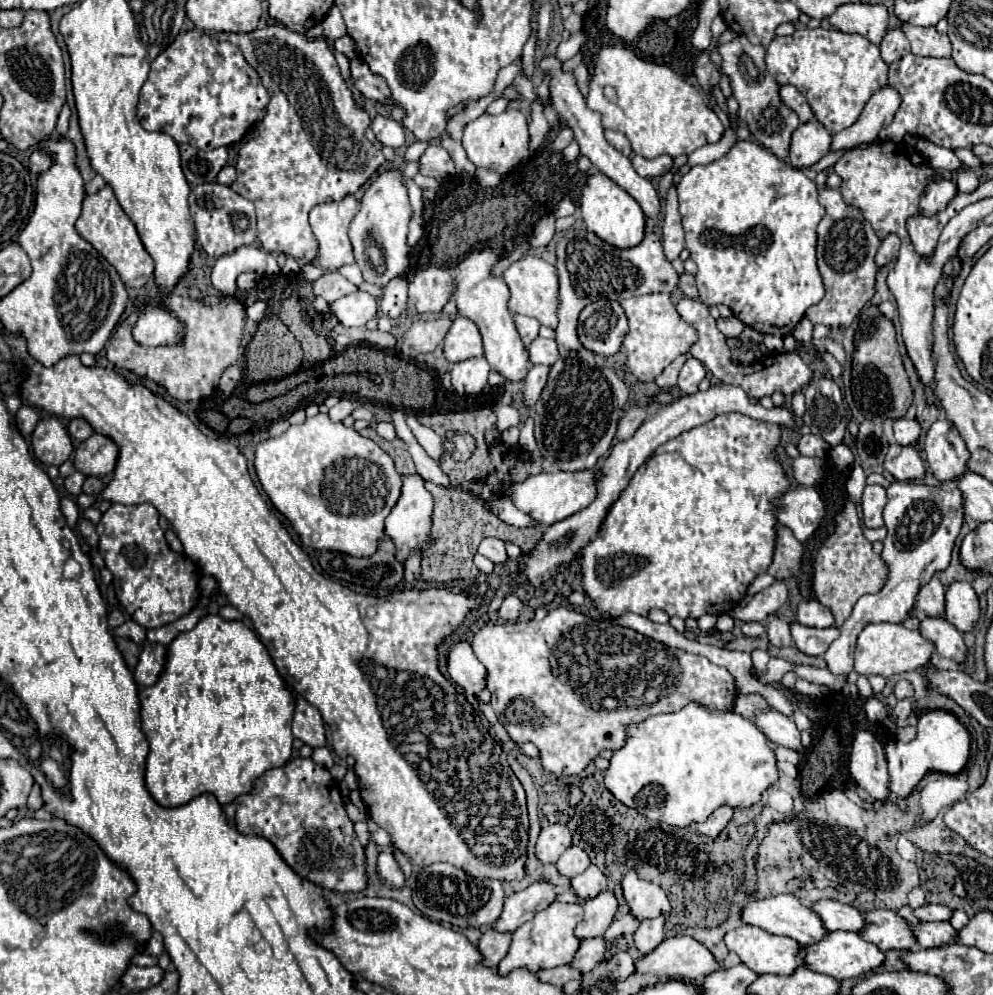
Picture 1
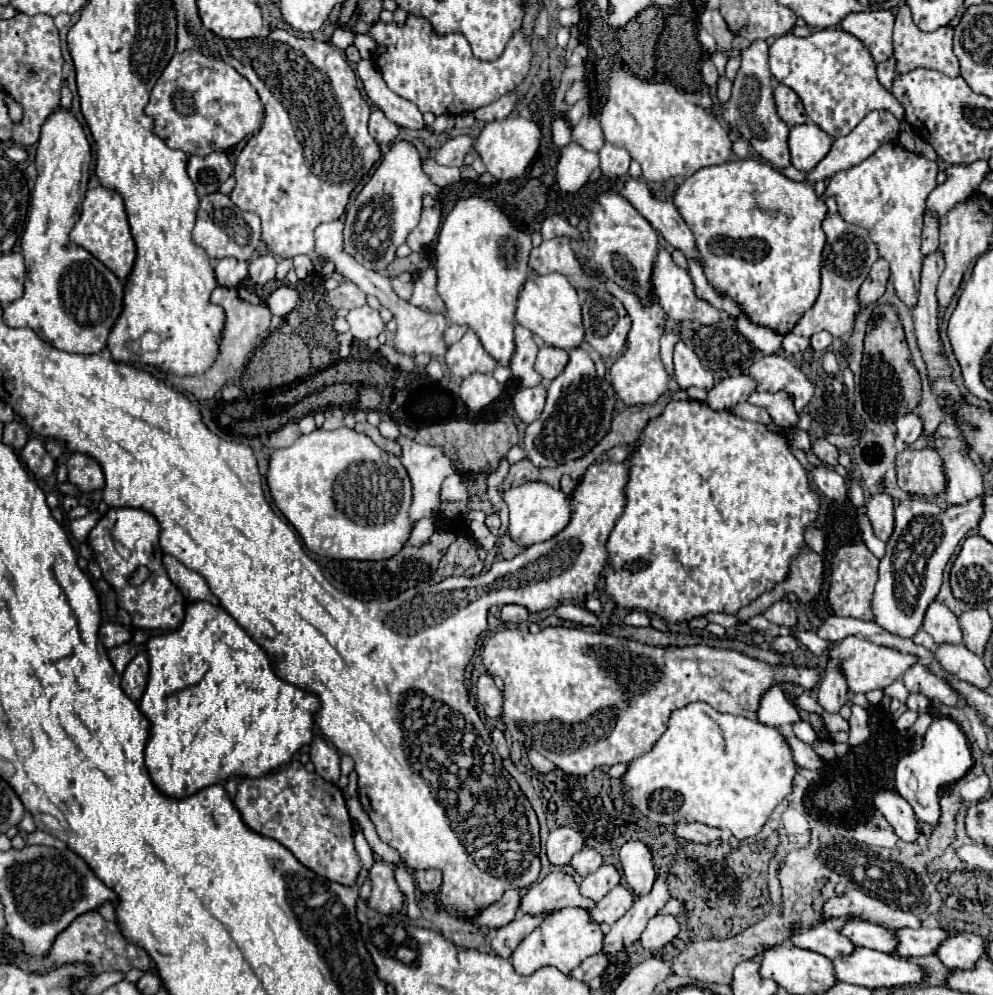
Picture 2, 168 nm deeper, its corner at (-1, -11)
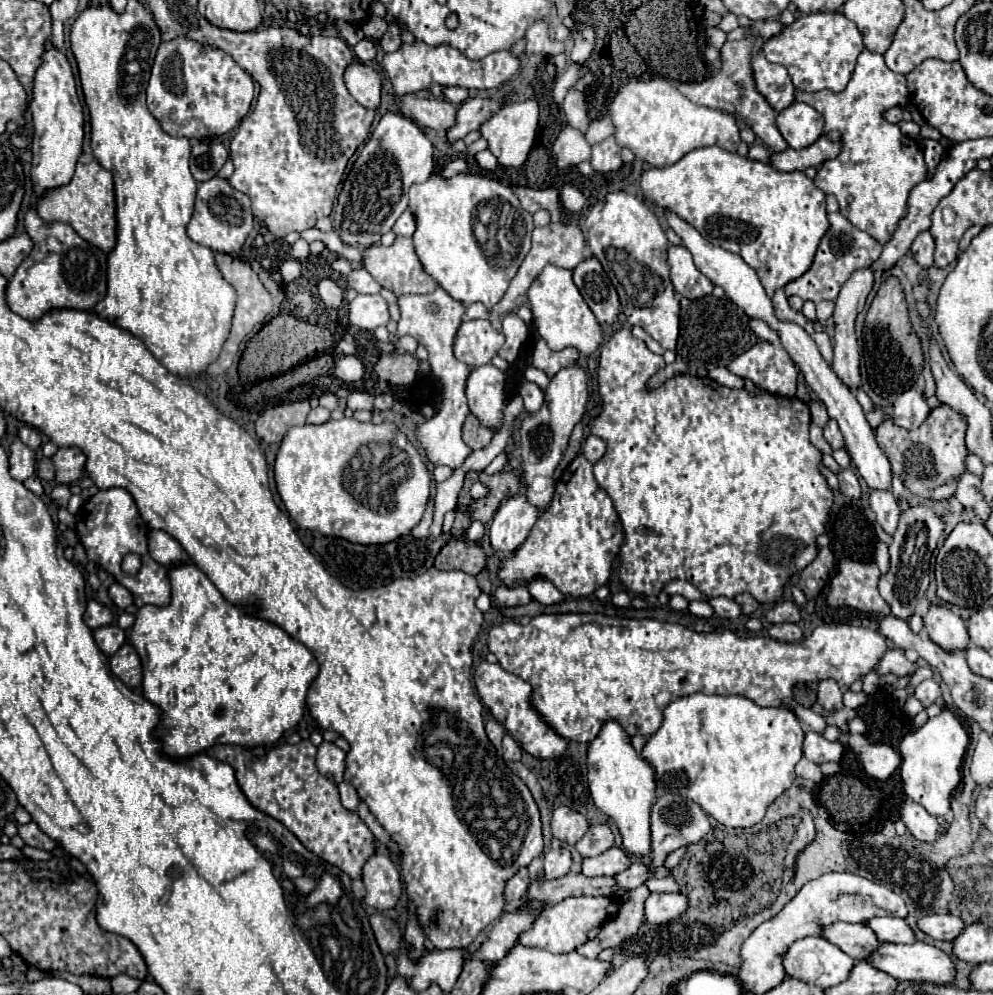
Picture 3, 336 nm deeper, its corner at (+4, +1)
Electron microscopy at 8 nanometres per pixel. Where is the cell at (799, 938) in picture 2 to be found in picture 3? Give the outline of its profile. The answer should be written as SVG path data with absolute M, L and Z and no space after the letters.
M834 923L826 927L822 937L830 939L830 943L838 945L844 953L848 953L852 959L870 959L870 955L880 947L880 941L876 933L866 925L854 925L854 923Z

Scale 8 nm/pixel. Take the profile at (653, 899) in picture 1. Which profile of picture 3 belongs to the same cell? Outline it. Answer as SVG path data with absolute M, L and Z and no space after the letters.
M604 721L600 733L588 747L588 787L594 805L612 817L622 833L624 849L630 855L648 855L650 853L650 807L656 799L656 781L654 767L640 757L632 747L630 735L618 721Z

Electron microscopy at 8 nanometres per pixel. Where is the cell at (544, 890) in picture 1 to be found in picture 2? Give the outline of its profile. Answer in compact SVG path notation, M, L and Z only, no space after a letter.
M551 871L543 881L533 883L519 905L519 913L523 915L549 915L553 911L565 909L565 907L593 907L591 899L585 899L579 893L579 887L575 881L561 873L561 871Z

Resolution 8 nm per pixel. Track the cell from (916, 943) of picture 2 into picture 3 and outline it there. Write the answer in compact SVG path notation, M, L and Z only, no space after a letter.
M946 913L946 915L928 915L928 917L918 921L918 927L934 939L954 941L964 931L966 925L960 917Z

